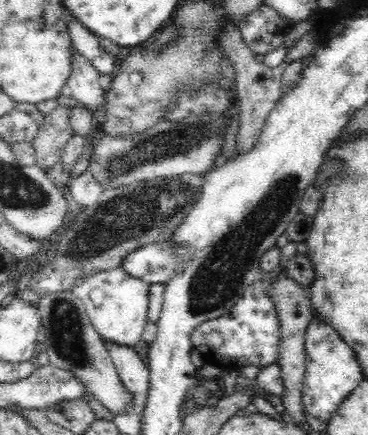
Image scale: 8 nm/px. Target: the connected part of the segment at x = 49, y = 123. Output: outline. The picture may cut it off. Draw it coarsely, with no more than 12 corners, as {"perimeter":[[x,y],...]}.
{"perimeter":[[55,107],[35,138],[36,164],[45,173],[60,161],[74,133],[70,110]]}

